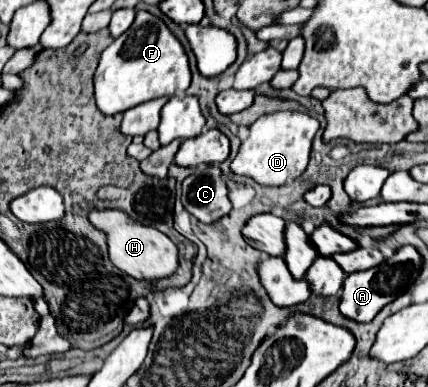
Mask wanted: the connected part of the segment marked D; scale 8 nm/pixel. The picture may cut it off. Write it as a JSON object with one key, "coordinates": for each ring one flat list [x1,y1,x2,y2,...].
{"coordinates":[[276,111,262,115,250,125,250,135,242,141,230,169,236,175,252,177,260,185,286,185,304,173,310,157,312,139,318,129,318,119,302,111]]}

